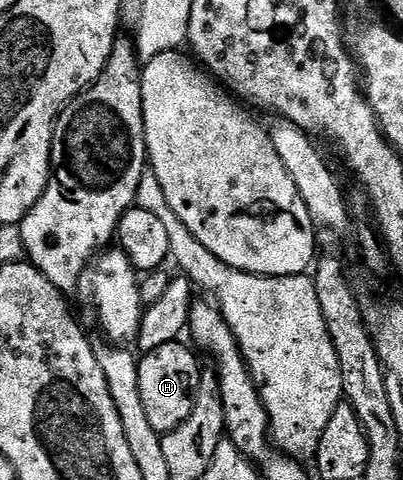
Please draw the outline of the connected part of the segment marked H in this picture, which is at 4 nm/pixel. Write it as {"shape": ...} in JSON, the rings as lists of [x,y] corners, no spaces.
{"shape":[[[177,342],[158,346],[158,350],[145,352],[138,360],[138,390],[142,390],[142,406],[146,410],[150,426],[154,426],[154,430],[161,434],[173,432],[178,426],[182,426],[182,422],[190,418],[196,405],[202,367],[196,361],[197,353],[185,344]]]}

